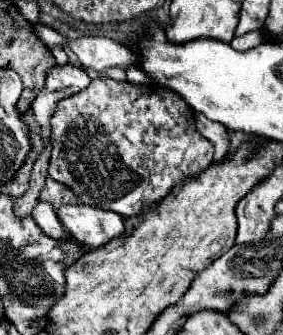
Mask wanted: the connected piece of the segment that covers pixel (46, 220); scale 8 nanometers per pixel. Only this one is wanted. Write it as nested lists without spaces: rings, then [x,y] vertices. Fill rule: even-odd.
[[[39,201],[39,203],[35,205],[31,217],[33,217],[33,221],[39,225],[39,229],[41,229],[43,233],[53,235],[53,239],[57,239],[57,241],[65,239],[65,237],[63,237],[63,233],[65,233],[65,231],[63,231],[63,225],[59,223],[59,219],[57,219],[55,209],[53,209],[51,203]]]

